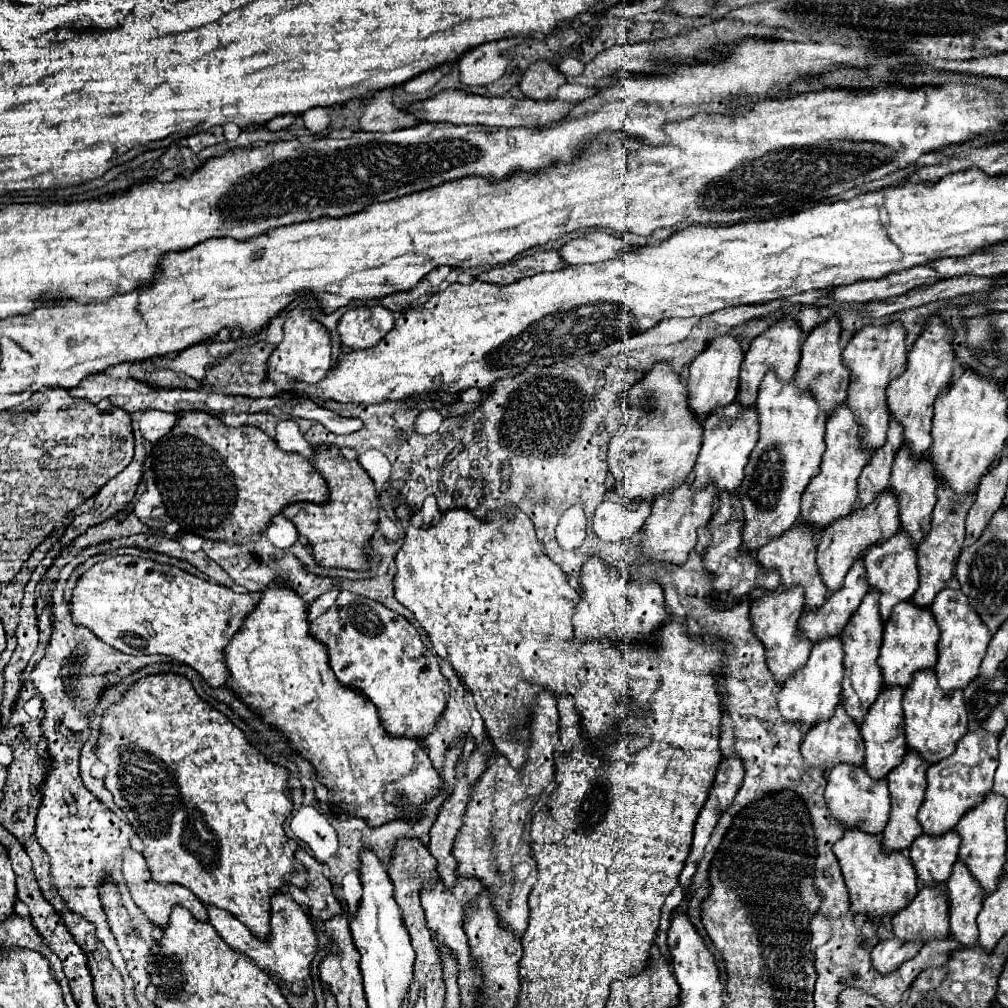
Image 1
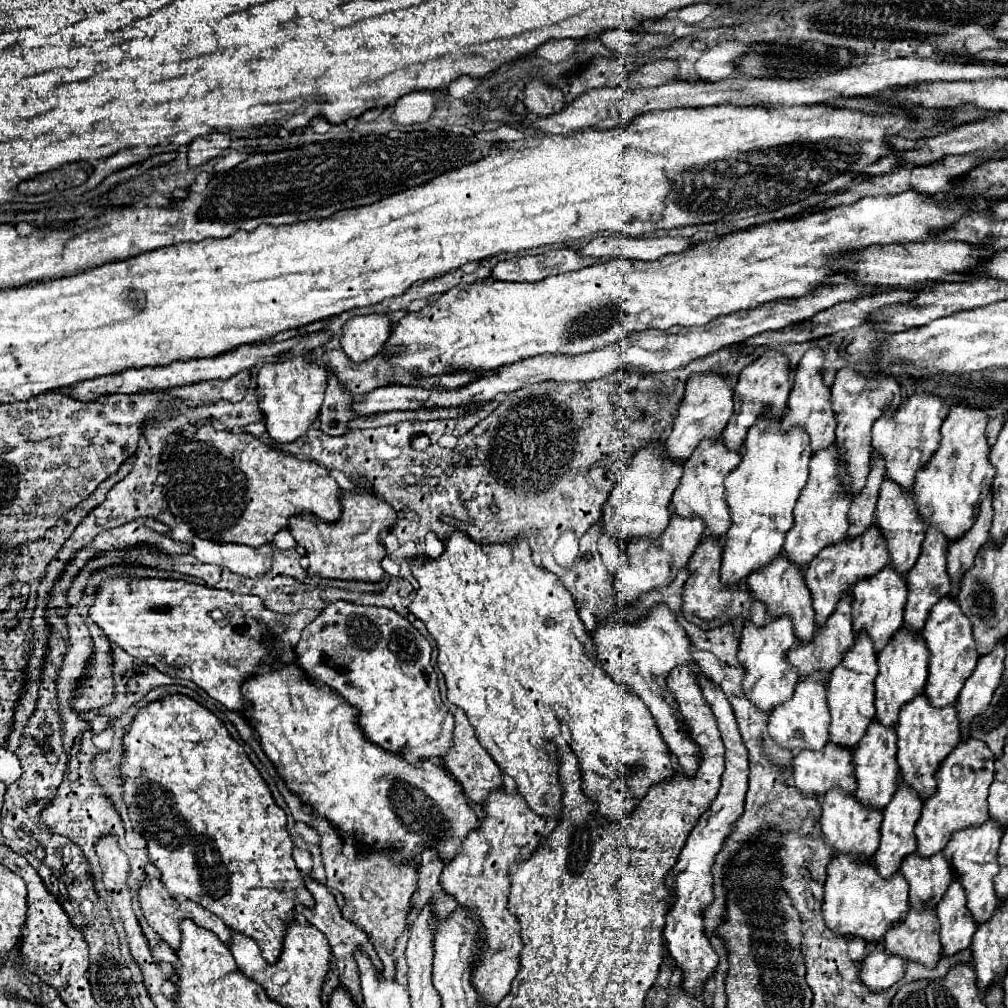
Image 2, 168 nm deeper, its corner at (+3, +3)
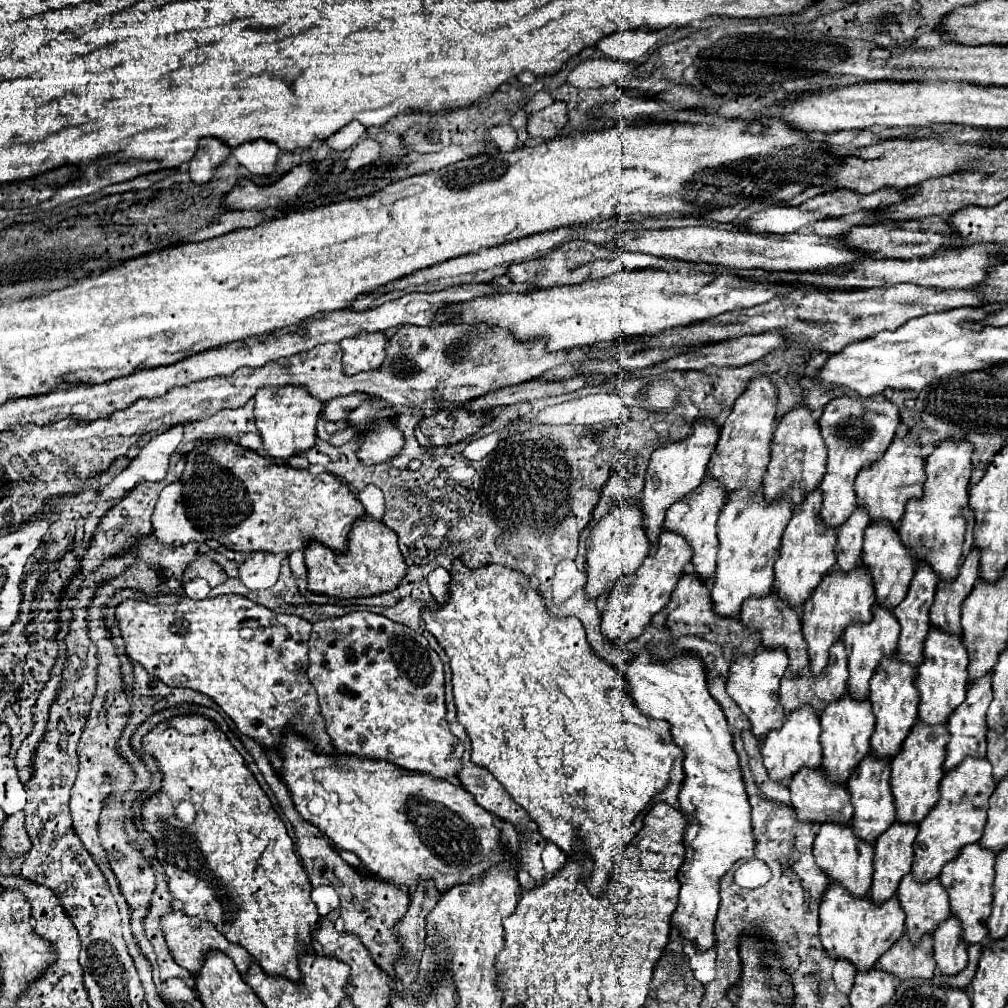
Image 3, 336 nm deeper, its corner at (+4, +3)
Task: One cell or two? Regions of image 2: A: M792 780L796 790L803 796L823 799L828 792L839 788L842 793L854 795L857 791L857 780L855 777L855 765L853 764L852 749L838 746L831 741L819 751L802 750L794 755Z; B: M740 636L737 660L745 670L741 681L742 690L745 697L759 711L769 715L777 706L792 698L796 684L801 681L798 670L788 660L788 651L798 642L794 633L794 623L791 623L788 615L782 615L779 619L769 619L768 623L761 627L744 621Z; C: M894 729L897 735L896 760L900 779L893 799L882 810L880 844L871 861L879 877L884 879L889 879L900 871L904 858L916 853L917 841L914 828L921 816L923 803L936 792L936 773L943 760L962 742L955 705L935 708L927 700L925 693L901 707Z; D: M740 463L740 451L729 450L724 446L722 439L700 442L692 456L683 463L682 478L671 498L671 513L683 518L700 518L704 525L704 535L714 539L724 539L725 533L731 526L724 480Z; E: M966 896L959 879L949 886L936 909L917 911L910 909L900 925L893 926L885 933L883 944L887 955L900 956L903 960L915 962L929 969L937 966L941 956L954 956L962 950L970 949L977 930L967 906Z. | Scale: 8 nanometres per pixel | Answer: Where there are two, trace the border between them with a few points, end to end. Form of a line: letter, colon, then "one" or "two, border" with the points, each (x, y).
A: one
B: one
C: two, border (900, 779), (912, 789), (923, 802)
D: one
E: two, border (935, 909), (939, 924), (940, 952), (942, 954)

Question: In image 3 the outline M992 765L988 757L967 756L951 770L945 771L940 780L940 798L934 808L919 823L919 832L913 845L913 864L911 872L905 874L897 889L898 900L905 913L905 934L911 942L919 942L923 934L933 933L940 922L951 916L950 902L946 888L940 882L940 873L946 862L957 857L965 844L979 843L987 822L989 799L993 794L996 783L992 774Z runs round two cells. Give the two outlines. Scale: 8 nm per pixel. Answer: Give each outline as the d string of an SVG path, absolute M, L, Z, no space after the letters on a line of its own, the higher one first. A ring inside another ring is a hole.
M967 756L940 780L940 798L934 808L919 823L919 832L913 845L911 871L919 882L940 877L946 862L957 857L965 844L979 843L987 822L989 799L996 783L988 757Z
M905 874L897 889L898 900L905 913L905 934L911 942L919 942L923 934L933 933L940 922L951 916L950 902L946 888L942 886L939 877L927 882L916 880L915 874Z

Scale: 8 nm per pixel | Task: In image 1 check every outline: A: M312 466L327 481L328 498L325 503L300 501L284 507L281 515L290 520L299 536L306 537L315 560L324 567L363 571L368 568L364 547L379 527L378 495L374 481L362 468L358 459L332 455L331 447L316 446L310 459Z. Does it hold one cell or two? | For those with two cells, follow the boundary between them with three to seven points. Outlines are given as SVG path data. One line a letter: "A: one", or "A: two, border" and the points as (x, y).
A: one

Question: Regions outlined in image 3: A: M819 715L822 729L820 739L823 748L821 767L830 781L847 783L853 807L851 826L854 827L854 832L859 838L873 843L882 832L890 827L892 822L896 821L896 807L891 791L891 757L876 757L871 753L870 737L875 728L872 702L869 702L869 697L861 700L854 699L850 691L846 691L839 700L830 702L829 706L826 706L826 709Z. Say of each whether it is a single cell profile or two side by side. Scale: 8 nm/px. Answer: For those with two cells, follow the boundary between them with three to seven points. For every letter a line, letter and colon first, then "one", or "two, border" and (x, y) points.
A: two, border (870, 753), (865, 755), (848, 775), (847, 782)

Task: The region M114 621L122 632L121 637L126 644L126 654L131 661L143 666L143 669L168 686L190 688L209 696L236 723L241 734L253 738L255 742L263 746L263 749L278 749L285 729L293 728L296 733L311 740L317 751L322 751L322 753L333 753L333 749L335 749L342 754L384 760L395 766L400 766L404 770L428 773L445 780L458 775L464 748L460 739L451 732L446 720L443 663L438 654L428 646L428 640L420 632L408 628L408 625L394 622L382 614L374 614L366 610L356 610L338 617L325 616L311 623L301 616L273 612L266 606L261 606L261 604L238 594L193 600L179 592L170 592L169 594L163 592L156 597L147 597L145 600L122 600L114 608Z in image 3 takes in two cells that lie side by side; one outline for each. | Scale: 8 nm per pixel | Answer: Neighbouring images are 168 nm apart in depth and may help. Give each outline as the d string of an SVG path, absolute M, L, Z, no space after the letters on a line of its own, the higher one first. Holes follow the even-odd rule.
M163 592L156 597L147 597L145 600L122 600L122 602L114 608L114 621L122 632L121 637L124 639L124 644L126 644L126 654L127 657L131 658L131 661L137 662L138 665L143 666L143 669L152 676L159 678L159 681L164 682L164 684L167 684L168 686L190 688L191 690L197 690L197 692L209 696L211 700L216 702L225 714L236 723L235 725L241 734L253 738L255 742L258 742L260 746L263 746L263 749L278 749L285 729L293 728L296 733L311 740L311 742L315 744L317 751L322 751L322 753L333 753L333 745L330 736L326 731L316 689L310 683L307 675L307 643L313 623L301 618L301 616L273 612L266 608L266 606L261 606L261 604L253 602L244 596L239 596L238 594L220 595L207 597L203 600L193 600L179 592L170 592L169 594Z
M356 610L338 617L325 616L313 623L307 643L307 675L310 683L316 689L321 714L324 717L326 731L330 736L333 749L342 754L354 754L364 758L373 758L373 760L384 760L395 766L400 766L404 770L428 773L445 780L458 775L464 748L460 739L451 732L446 720L443 663L438 654L428 645L428 640L420 632L408 628L408 625L394 622L382 614L374 614L366 610Z

